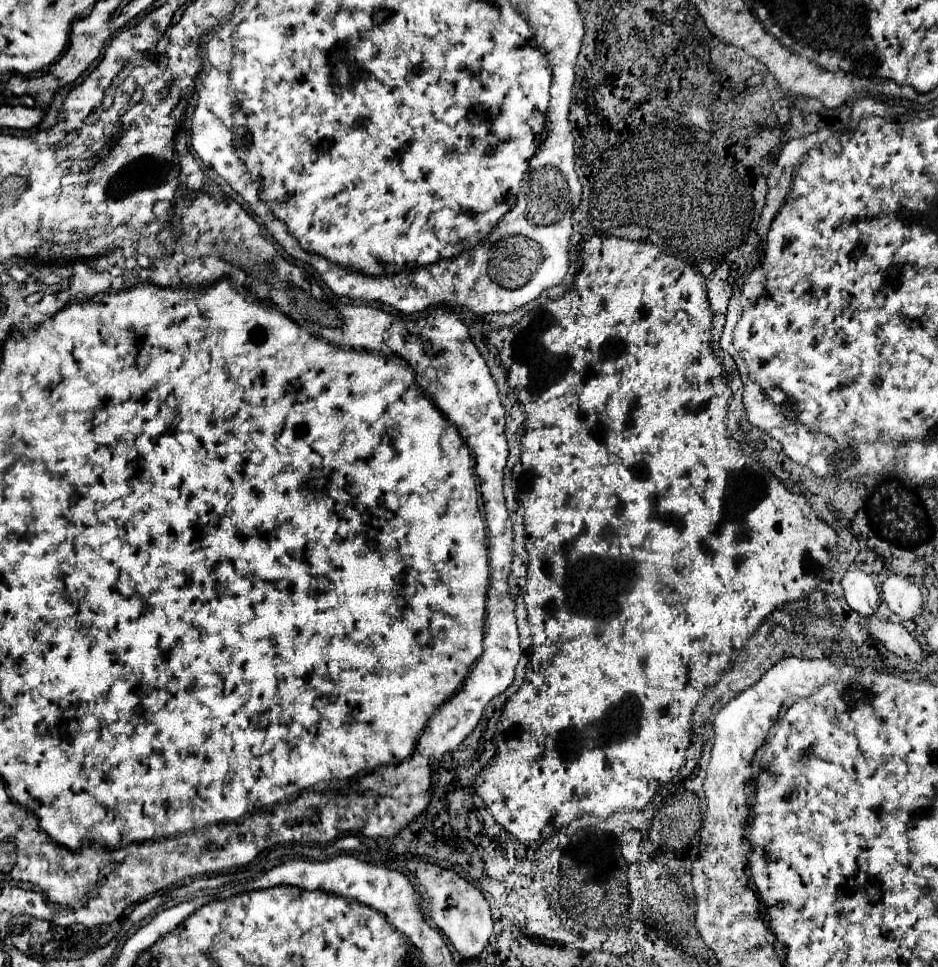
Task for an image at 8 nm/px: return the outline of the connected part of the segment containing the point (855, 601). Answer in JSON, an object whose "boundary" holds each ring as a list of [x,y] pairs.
{"boundary":[[[848,569],[842,579],[840,579],[840,585],[844,589],[844,597],[848,601],[848,605],[864,615],[864,617],[870,617],[876,613],[878,609],[878,599],[880,599],[880,591],[878,587],[874,585],[872,577],[866,575],[864,571],[858,571],[858,569]]]}

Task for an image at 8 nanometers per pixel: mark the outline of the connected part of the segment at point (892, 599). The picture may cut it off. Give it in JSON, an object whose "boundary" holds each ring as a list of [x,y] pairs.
{"boundary":[[[888,575],[882,583],[884,603],[900,617],[900,619],[914,619],[922,613],[922,595],[920,589],[902,575]]]}

